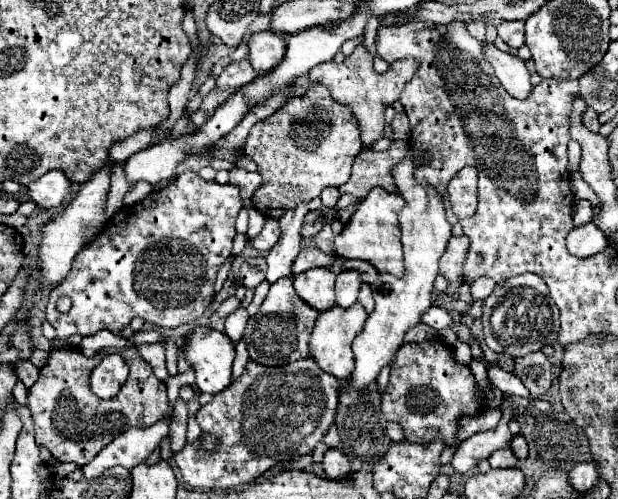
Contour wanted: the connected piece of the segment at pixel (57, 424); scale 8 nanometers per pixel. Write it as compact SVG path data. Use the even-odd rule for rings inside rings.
M136 346L104 348L92 358L86 358L78 348L50 352L46 366L40 370L40 378L28 390L28 408L36 424L36 444L48 448L56 460L74 462L76 466L86 466L128 428L146 428L164 418L172 420L174 416L166 396L166 384L154 376L152 366L138 354ZM110 352L124 356L130 366L130 376L114 398L102 400L90 390L90 374Z

